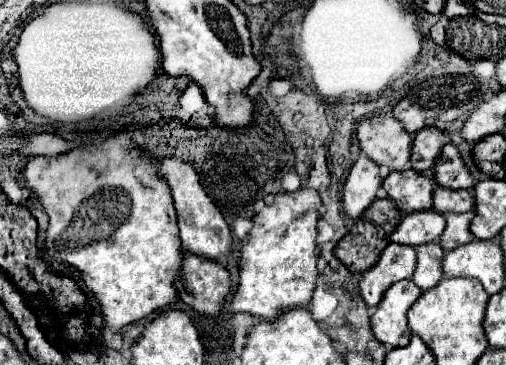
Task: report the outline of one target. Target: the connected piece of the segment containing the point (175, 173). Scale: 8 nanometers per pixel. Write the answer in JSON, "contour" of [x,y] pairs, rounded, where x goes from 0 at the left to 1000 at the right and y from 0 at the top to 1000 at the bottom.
{"contour":[[[324,433],[324,438],[316,438],[316,471],[340,515],[344,564],[352,581],[360,690],[375,690],[375,696],[387,696],[399,707],[415,707],[415,712],[431,712],[439,723],[451,723],[451,712],[462,701],[455,619],[447,614],[439,581],[411,542],[403,515],[395,510],[395,493],[391,493],[391,477],[383,471],[383,460],[360,438]]]}

